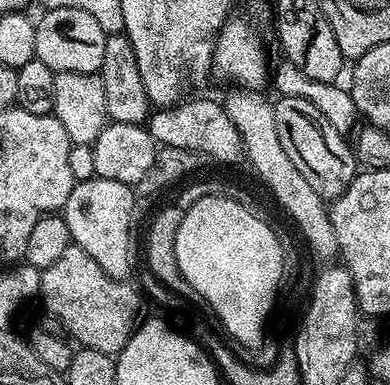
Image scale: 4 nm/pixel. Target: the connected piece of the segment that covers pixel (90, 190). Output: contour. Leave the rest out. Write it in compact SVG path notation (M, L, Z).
M97 176L75 182L64 207L70 241L79 246L108 276L129 279L134 258L130 255L130 225L134 222L136 194L131 187L120 184L120 180L104 180Z

